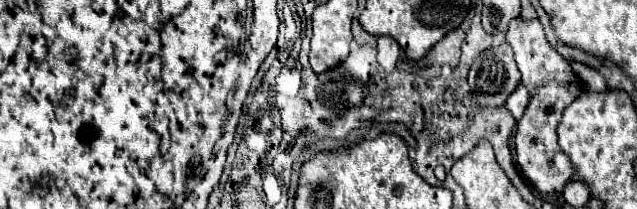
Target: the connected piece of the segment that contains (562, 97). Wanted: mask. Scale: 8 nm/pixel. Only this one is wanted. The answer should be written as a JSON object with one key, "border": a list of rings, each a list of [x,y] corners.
{"border":[[[521,17],[509,23],[507,41],[515,51],[515,61],[521,71],[521,83],[527,87],[531,99],[525,115],[517,123],[515,133],[515,159],[523,173],[523,177],[539,191],[539,193],[561,193],[563,187],[575,179],[575,169],[571,167],[571,159],[563,155],[557,143],[557,125],[563,117],[565,107],[573,103],[585,91],[585,85],[573,73],[567,59],[563,59],[545,39],[543,27],[539,19],[523,21]]]}

